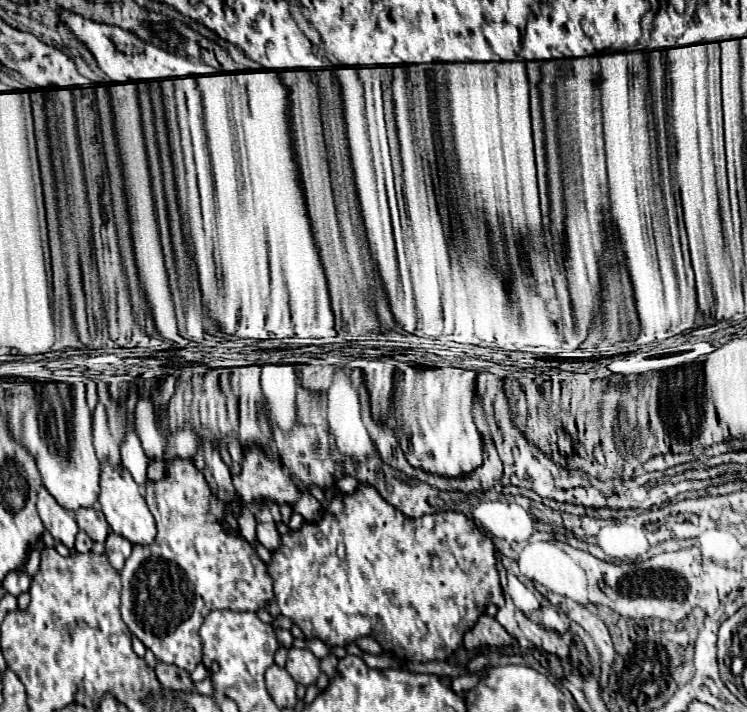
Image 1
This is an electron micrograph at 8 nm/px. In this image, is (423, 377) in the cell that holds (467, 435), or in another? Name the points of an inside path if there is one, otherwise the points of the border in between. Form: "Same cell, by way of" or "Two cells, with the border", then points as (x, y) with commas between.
Same cell, by way of (464, 437)

